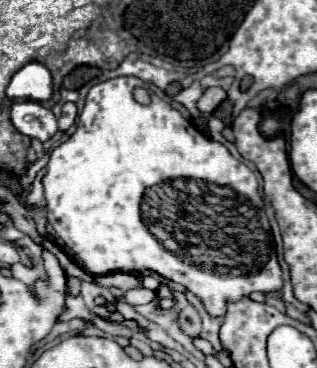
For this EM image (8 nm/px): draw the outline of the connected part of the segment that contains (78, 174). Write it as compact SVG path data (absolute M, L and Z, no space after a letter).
M117 77L117 79L109 79L109 81L97 83L95 87L91 87L85 107L77 117L75 133L65 143L61 143L57 149L51 151L47 175L43 177L45 199L47 199L47 207L49 207L47 221L51 223L51 227L65 241L65 245L83 261L83 265L89 273L105 275L105 273L115 273L115 271L123 271L123 273L155 271L161 277L171 279L171 281L183 285L189 293L193 293L203 303L205 311L211 317L225 315L227 301L237 301L243 295L249 295L253 291L263 291L263 293L281 291L283 275L281 275L281 267L277 263L273 235L271 235L271 227L269 227L269 221L267 221L267 215L263 209L263 199L259 195L259 183L257 183L255 173L245 163L235 159L223 143L207 139L203 133L199 133L187 119L183 119L183 115L177 109L173 109L159 95L151 93L151 103L139 105L133 99L135 87L145 87L149 91L149 85L137 77Z

